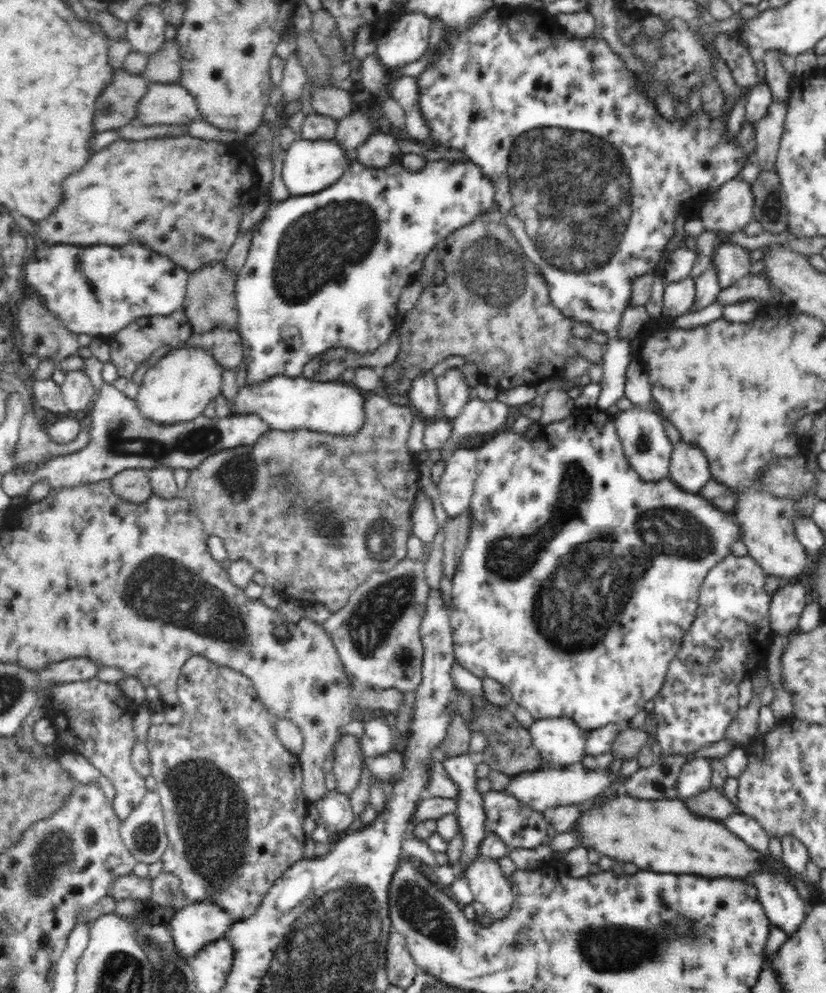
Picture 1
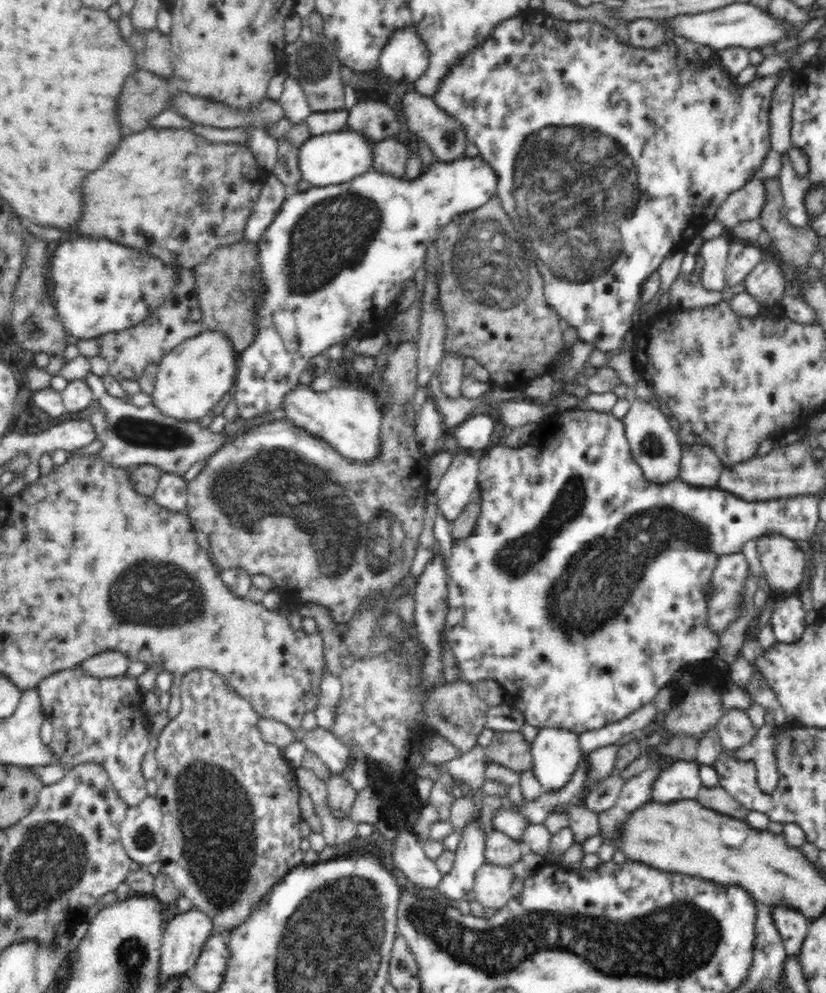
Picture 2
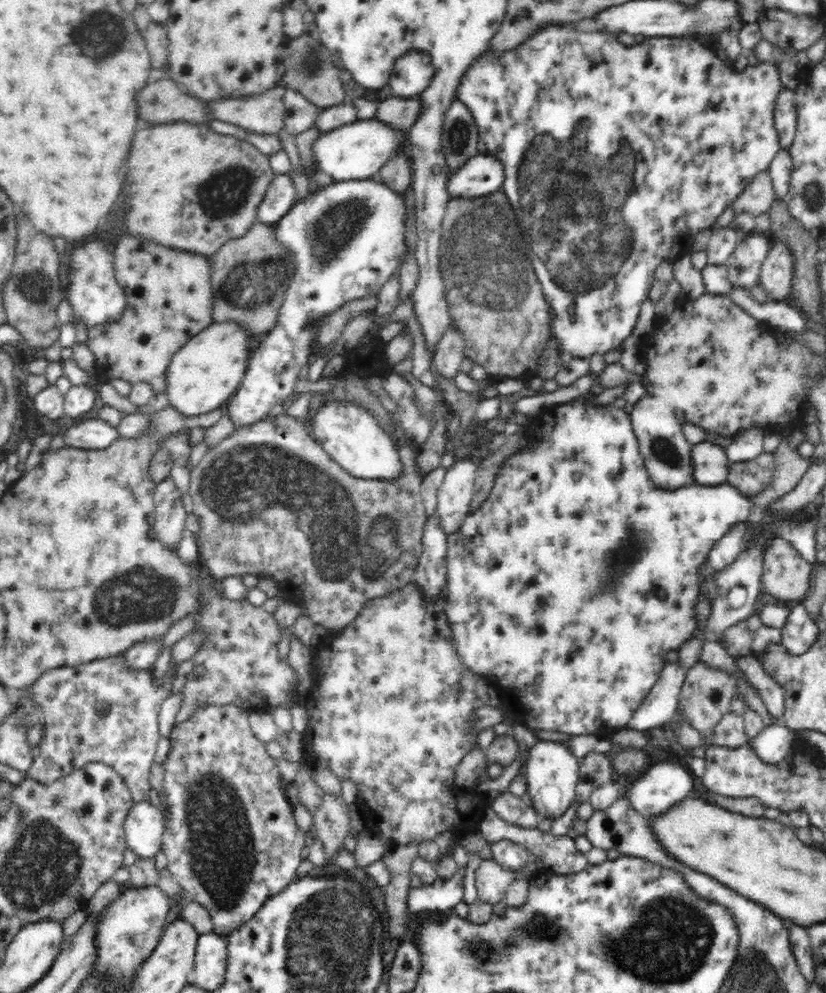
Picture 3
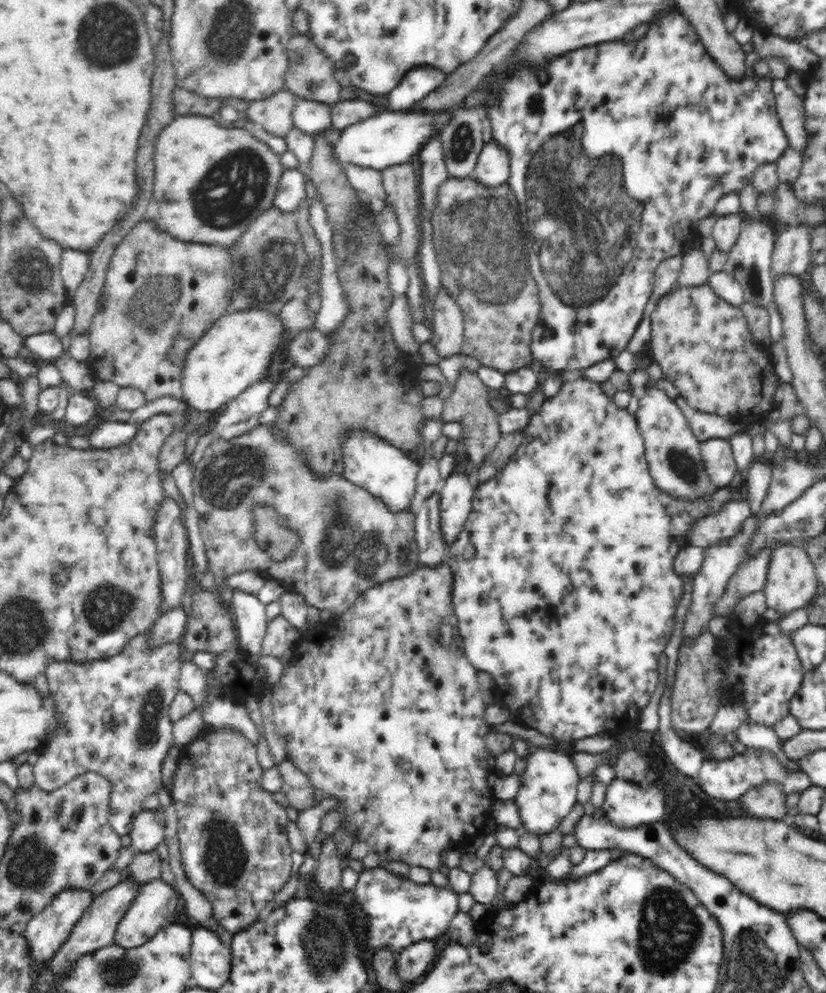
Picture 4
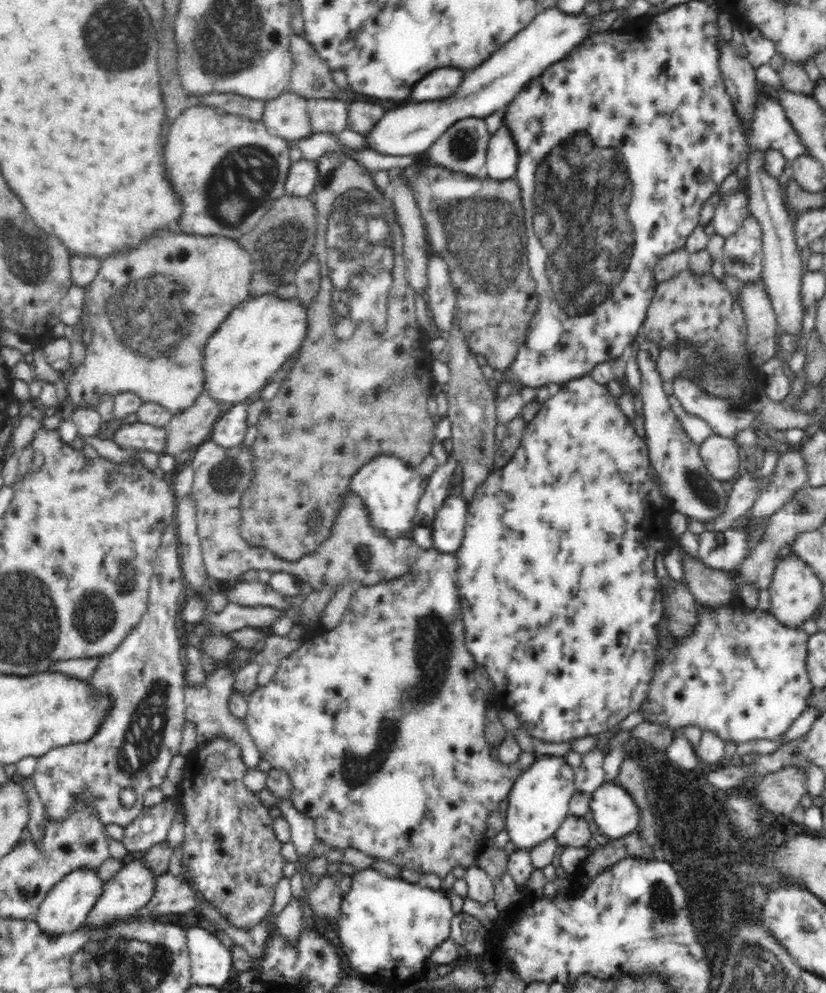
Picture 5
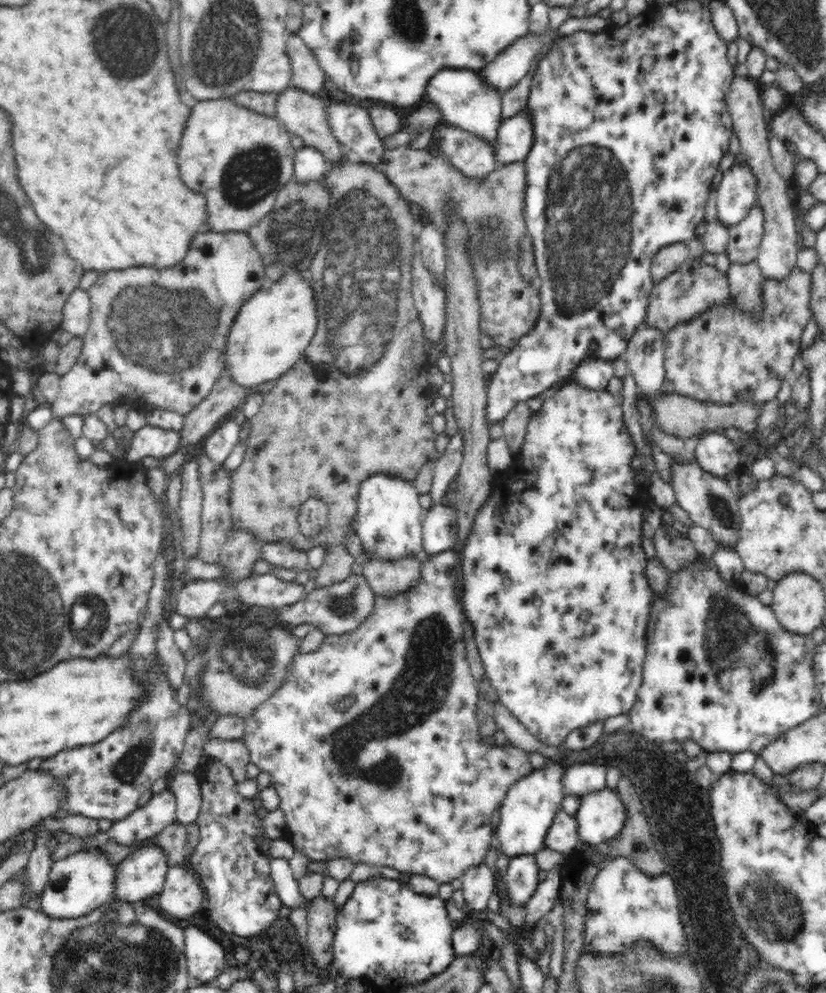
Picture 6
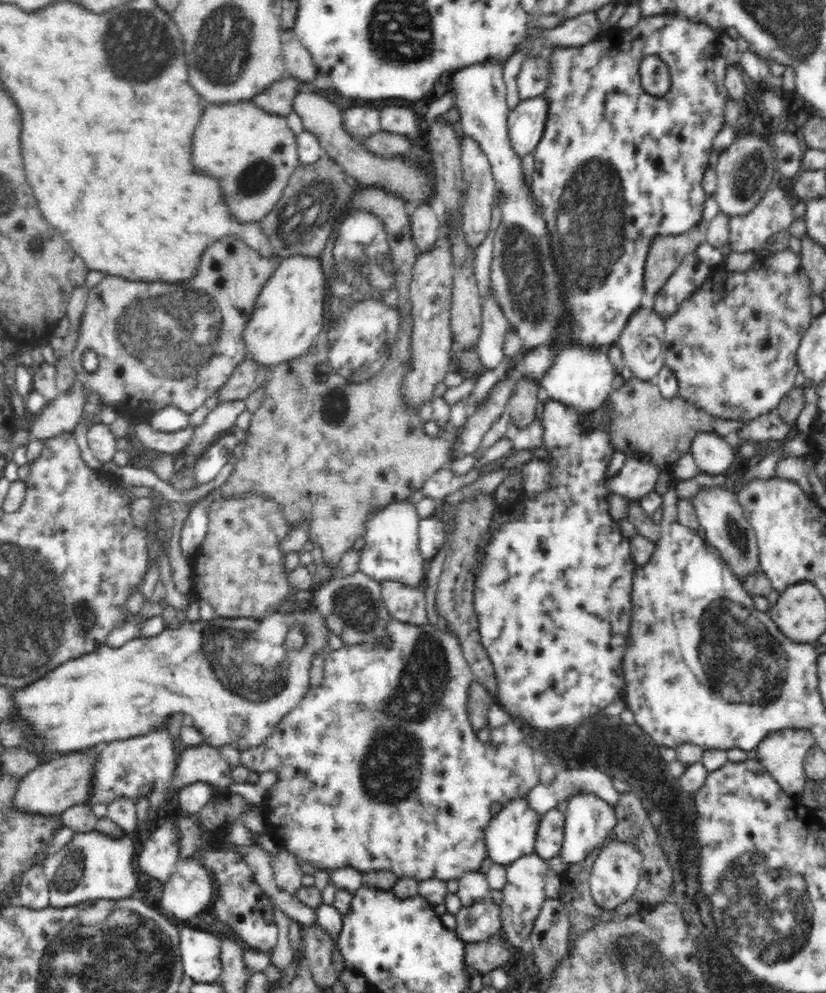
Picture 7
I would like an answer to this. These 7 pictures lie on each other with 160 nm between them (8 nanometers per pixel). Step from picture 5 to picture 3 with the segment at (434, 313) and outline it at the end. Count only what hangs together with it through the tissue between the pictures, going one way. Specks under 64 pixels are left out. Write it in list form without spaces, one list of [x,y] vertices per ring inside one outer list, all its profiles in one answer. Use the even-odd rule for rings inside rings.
[[[449,325],[433,354],[433,368],[446,378],[454,378],[465,358],[465,341],[461,332]]]

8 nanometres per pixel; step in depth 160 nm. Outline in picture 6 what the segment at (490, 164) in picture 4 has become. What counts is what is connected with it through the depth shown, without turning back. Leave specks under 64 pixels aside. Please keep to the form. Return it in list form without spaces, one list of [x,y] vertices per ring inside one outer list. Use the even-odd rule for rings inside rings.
[[[526,108],[501,120],[495,144],[495,160],[498,165],[525,160],[533,145],[533,123],[530,123],[530,114]]]

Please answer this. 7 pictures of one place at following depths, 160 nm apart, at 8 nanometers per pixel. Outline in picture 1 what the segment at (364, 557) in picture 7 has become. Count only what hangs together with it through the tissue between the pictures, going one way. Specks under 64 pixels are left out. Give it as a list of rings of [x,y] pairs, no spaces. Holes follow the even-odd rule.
[[[286,375],[270,377],[263,383],[242,388],[235,401],[229,403],[231,414],[260,414],[270,429],[294,431],[310,429],[311,432],[330,433],[338,436],[354,436],[366,422],[366,397],[352,382],[311,381],[304,376],[290,378]]]

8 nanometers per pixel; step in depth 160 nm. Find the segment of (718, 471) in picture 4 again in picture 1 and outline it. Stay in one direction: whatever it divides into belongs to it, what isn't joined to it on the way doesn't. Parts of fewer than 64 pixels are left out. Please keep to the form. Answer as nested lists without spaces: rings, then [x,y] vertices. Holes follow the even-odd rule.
[[[684,441],[673,443],[668,478],[684,491],[698,493],[712,479],[703,450]]]

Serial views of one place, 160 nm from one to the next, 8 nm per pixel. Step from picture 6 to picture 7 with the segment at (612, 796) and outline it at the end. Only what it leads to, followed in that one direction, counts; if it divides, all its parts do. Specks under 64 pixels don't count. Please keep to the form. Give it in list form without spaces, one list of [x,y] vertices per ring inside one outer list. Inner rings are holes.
[[[580,793],[568,799],[564,821],[563,842],[557,856],[562,859],[566,868],[569,868],[573,864],[582,862],[590,851],[604,843],[604,838],[616,827],[617,816],[615,808],[608,802],[591,793]]]

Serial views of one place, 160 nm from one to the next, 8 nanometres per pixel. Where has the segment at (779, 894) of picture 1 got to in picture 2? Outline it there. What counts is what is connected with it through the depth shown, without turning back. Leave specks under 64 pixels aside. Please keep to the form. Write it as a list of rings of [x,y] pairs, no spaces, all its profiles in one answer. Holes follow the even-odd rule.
[[[790,908],[771,909],[775,927],[779,930],[788,956],[797,955],[801,951],[803,940],[806,938],[809,928],[808,920],[798,912]]]

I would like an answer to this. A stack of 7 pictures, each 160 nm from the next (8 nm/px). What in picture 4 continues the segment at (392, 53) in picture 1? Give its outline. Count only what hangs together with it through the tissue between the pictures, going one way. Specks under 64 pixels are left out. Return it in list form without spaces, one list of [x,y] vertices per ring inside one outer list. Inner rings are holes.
[[[418,67],[408,71],[402,82],[390,92],[388,108],[390,110],[410,109],[428,93],[440,88],[446,82],[446,74],[434,67]]]

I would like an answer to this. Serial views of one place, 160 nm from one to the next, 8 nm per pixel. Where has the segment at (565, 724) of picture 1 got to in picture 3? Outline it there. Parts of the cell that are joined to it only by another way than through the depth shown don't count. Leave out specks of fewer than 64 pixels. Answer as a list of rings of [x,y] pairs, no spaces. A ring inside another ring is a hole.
[[[546,737],[530,750],[525,764],[527,794],[526,807],[534,815],[555,820],[562,816],[576,800],[576,786],[579,782],[580,760],[566,744],[550,741]]]

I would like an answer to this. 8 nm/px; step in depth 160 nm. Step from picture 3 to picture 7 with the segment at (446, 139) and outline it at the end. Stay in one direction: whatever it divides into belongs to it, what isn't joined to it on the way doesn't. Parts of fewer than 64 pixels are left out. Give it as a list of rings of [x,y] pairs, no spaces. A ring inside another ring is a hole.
[[[470,137],[461,139],[462,147],[462,168],[463,179],[465,180],[465,203],[462,206],[463,218],[461,222],[462,233],[466,243],[470,244],[470,249],[476,252],[478,245],[492,234],[493,224],[490,221],[492,201],[497,190],[497,182],[494,180],[491,164],[485,152],[482,152],[480,145]]]

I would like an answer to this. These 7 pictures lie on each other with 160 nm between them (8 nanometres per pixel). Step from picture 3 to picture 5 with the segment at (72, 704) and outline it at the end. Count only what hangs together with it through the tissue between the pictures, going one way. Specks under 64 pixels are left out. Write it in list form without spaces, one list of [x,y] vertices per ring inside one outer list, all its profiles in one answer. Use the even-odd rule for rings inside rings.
[[[168,526],[162,533],[162,540],[153,562],[153,578],[149,582],[146,612],[126,635],[124,642],[121,642],[114,652],[105,655],[98,670],[90,678],[90,686],[95,690],[95,694],[107,694],[116,704],[112,706],[97,733],[90,740],[50,749],[37,759],[32,780],[47,820],[64,820],[75,811],[76,806],[90,805],[105,826],[117,824],[123,828],[128,827],[144,808],[144,792],[161,786],[174,756],[180,754],[183,724],[187,718],[183,688],[185,671],[180,660],[181,647],[176,632],[176,614],[187,597],[187,591],[182,585],[181,556],[178,556],[176,544],[176,530],[174,526]],[[128,788],[136,795],[136,802],[131,808],[125,808],[120,799],[120,794]]]

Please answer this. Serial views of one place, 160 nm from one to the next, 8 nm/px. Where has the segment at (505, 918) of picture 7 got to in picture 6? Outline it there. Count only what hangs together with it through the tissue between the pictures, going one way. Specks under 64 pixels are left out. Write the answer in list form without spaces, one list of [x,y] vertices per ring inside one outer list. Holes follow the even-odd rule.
[[[520,855],[510,860],[504,881],[506,882],[506,887],[508,887],[508,890],[506,890],[508,892],[507,899],[511,906],[515,908],[526,908],[528,906],[540,883],[537,876],[539,871],[535,855]]]

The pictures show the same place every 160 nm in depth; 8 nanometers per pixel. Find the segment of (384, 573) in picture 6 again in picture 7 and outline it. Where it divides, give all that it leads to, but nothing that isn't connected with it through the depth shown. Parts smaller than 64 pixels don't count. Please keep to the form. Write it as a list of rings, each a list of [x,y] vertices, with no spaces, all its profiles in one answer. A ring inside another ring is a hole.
[[[384,581],[381,585],[383,603],[392,618],[421,627],[426,620],[426,597],[423,588],[406,588],[398,581]]]

